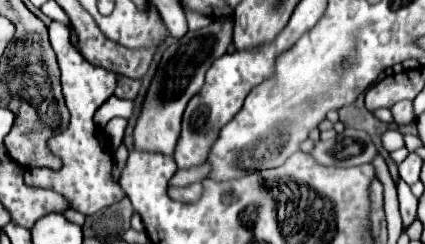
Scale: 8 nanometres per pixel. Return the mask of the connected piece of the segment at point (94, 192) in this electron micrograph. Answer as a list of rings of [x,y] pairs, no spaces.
[[[52,21],[48,27],[48,33],[52,48],[58,56],[60,72],[62,72],[62,92],[66,98],[66,106],[70,110],[70,124],[66,130],[54,134],[48,140],[50,152],[62,160],[62,168],[58,171],[48,168],[26,170],[24,182],[30,188],[46,188],[46,190],[52,190],[52,192],[64,196],[68,200],[70,208],[88,216],[88,214],[94,214],[102,208],[116,204],[118,200],[122,200],[126,196],[122,192],[122,188],[118,184],[112,184],[112,180],[110,180],[112,152],[106,146],[102,130],[96,128],[94,120],[92,120],[94,112],[114,94],[118,76],[100,66],[92,66],[88,60],[84,60],[80,54],[76,54],[76,48],[70,44],[70,32],[64,24]]]

